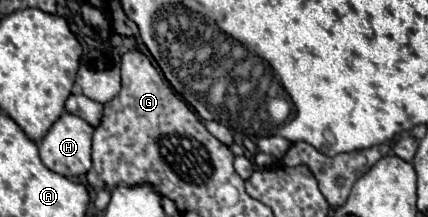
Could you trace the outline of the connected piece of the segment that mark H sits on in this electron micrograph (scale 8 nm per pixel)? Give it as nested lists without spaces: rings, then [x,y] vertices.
[[[64,112],[54,124],[52,128],[48,130],[48,134],[40,140],[40,158],[42,162],[56,174],[62,174],[62,176],[68,176],[68,178],[76,178],[80,174],[86,174],[92,166],[92,160],[90,160],[90,154],[92,154],[92,134],[94,134],[94,128],[70,114],[70,112]]]

